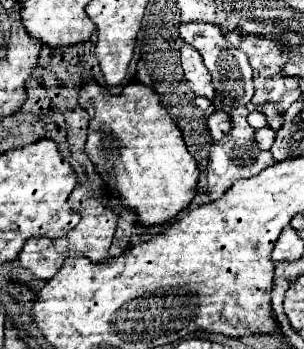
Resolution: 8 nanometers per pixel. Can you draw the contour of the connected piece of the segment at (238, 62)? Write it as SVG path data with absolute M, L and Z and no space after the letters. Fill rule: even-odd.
M200 20L184 22L184 24L180 24L180 36L184 42L196 46L196 50L204 58L204 64L206 64L208 72L212 74L214 88L222 94L224 104L246 106L250 102L250 98L254 96L254 84L252 84L252 68L250 68L244 52L232 48L232 44L222 36L220 28L210 22L200 22Z

